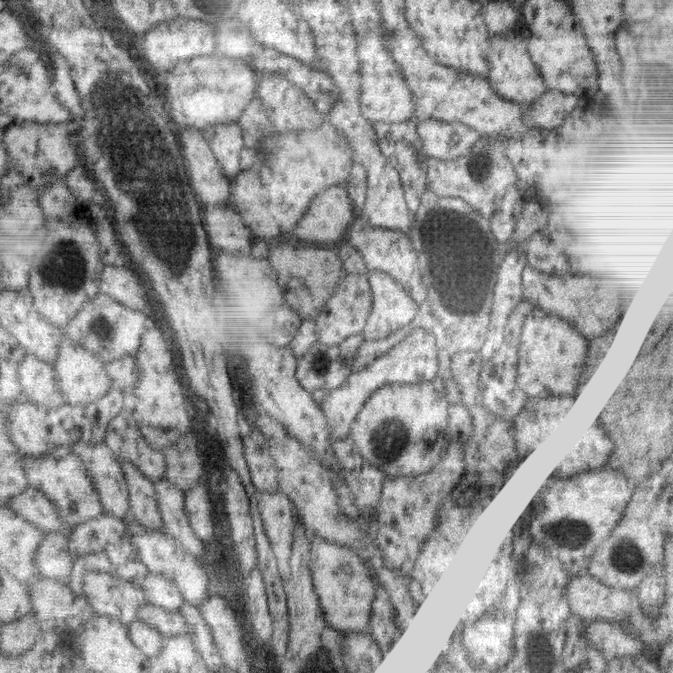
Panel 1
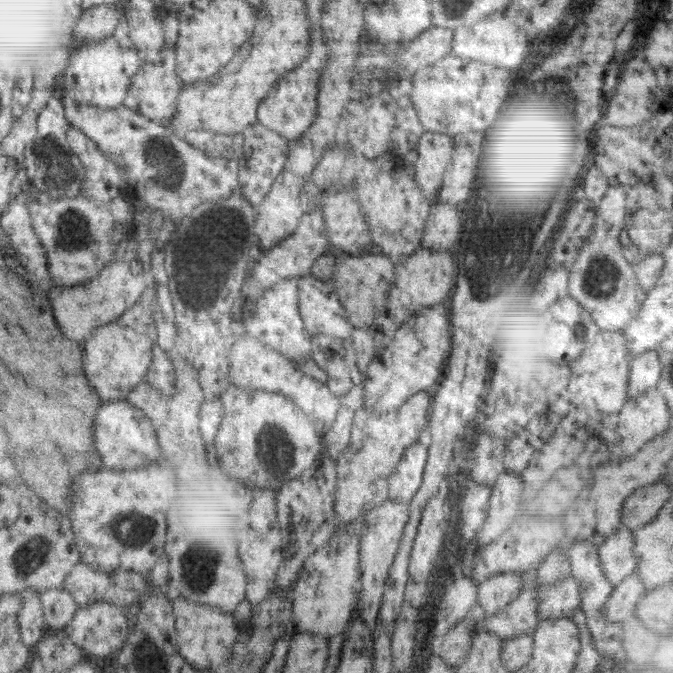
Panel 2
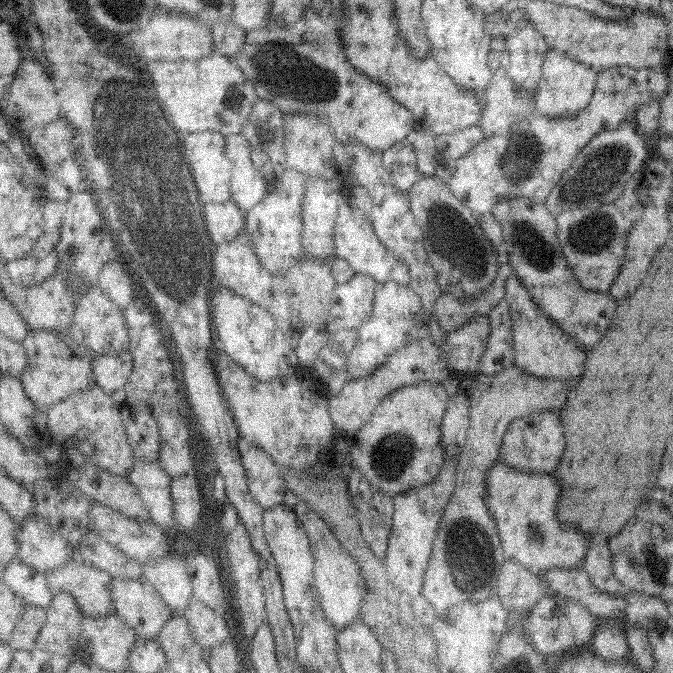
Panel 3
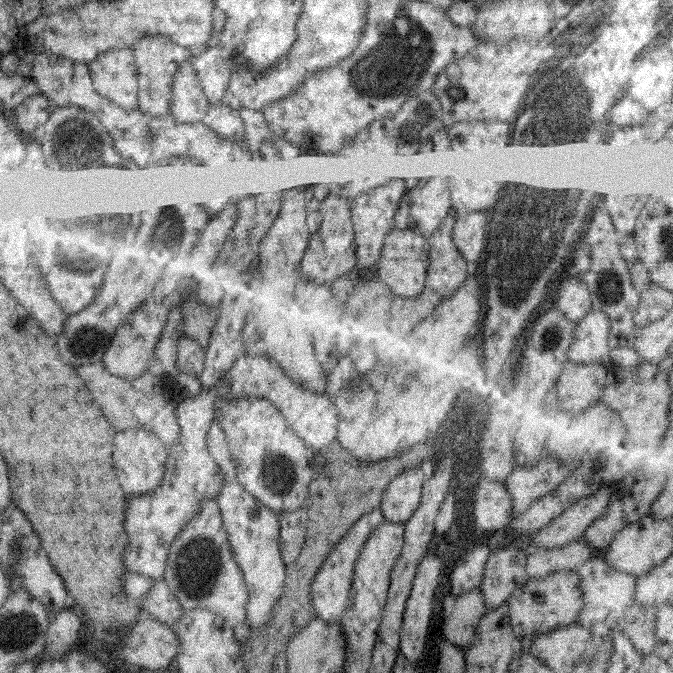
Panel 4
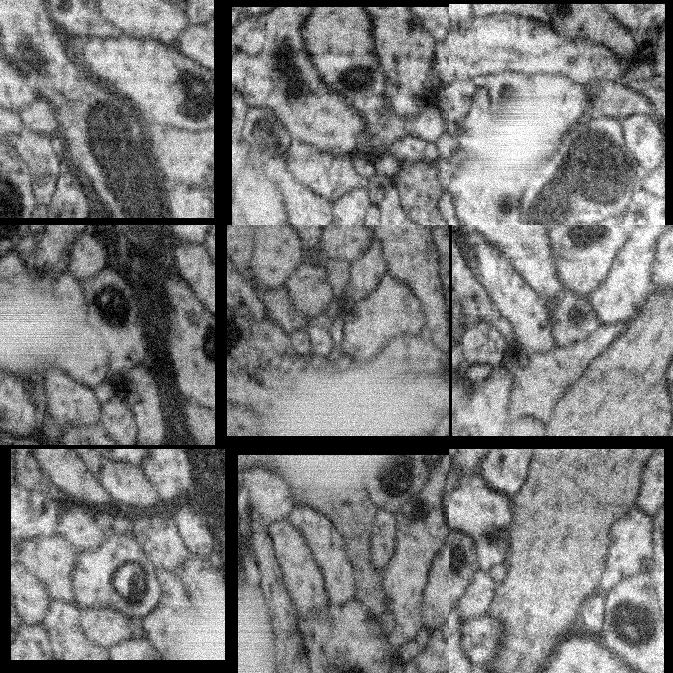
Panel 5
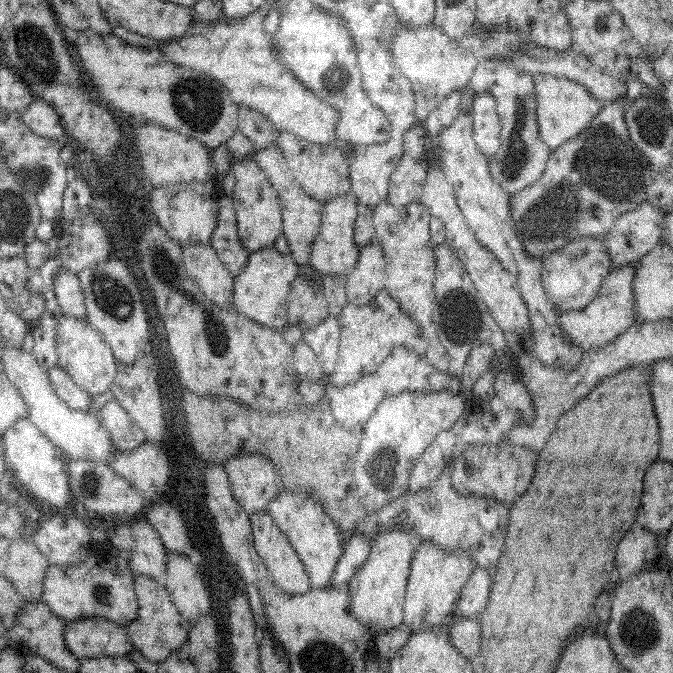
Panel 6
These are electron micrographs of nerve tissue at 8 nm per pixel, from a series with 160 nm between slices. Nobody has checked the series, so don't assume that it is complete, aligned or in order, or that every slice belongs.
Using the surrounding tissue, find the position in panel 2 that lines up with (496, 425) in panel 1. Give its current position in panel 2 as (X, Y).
(165, 432)

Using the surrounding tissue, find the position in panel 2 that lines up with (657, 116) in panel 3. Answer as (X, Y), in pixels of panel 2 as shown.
(15, 116)

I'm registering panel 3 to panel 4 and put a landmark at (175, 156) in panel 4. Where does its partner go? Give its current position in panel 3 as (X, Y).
(505, 172)

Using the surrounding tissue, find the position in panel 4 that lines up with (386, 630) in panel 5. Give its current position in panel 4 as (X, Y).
(291, 633)

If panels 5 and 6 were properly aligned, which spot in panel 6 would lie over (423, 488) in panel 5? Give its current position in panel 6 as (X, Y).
(410, 482)

